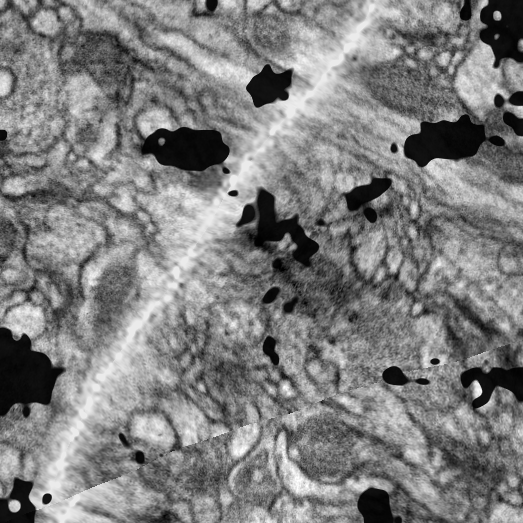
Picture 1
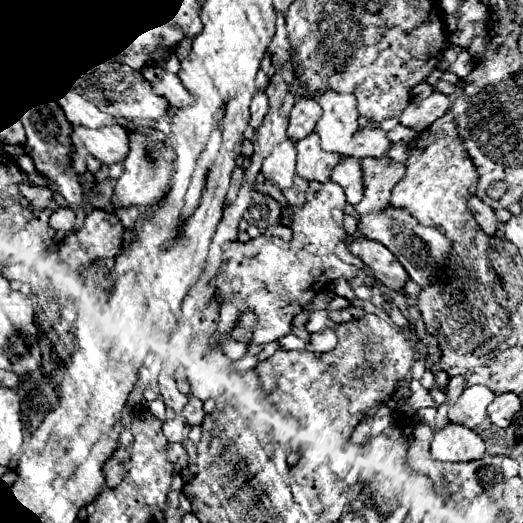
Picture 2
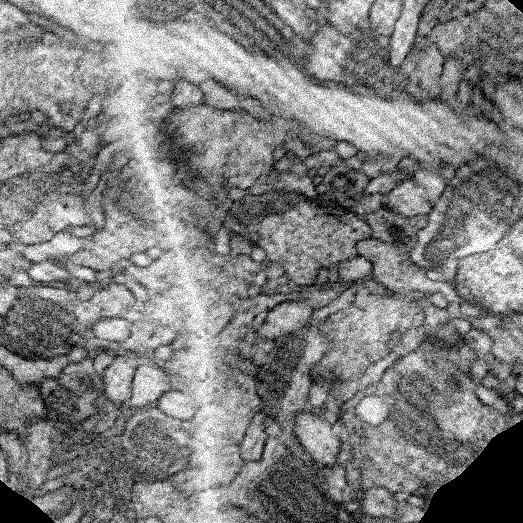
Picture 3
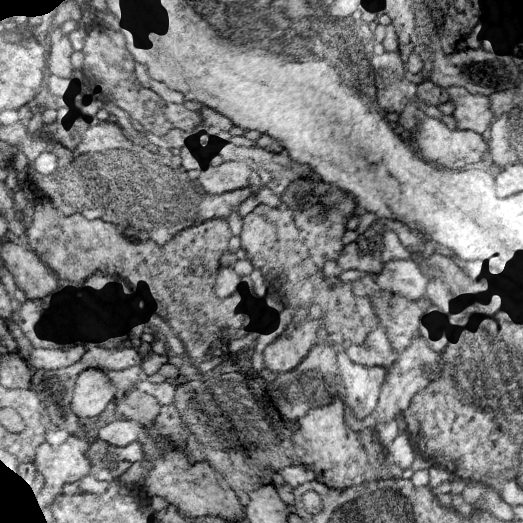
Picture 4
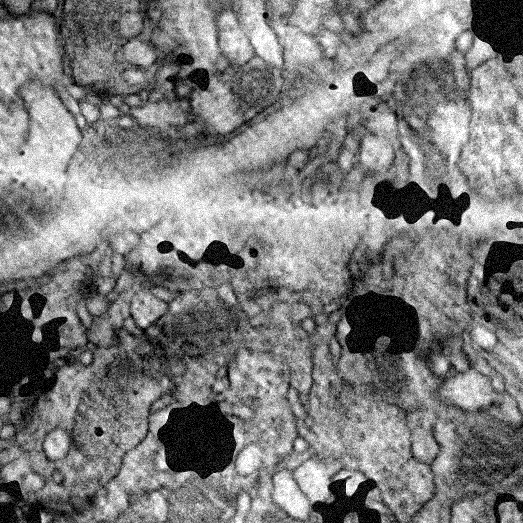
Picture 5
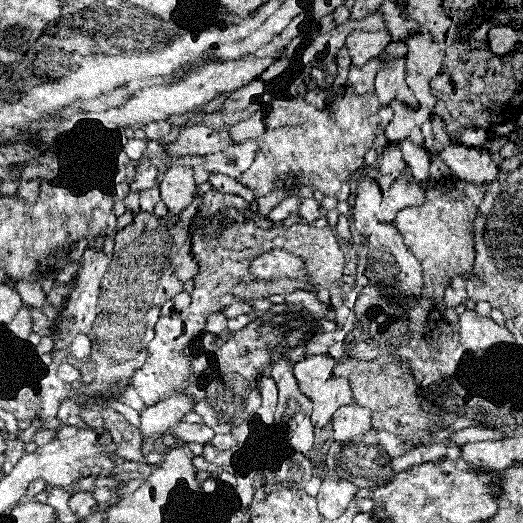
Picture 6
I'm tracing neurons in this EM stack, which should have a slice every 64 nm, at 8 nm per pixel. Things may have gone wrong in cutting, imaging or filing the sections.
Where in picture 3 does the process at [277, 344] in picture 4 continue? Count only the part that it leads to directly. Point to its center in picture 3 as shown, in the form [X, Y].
[286, 318]

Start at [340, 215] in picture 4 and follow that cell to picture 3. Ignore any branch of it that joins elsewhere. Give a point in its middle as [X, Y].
[308, 237]

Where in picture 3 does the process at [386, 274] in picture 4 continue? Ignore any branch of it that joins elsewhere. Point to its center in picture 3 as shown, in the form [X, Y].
[407, 199]

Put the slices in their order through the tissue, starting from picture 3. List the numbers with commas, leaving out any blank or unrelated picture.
3, 5, 1, 6, 2, 4

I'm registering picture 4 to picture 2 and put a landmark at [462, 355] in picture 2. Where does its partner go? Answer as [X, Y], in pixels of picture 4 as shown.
[192, 399]

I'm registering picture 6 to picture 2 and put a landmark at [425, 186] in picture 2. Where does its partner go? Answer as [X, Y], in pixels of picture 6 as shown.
[429, 230]

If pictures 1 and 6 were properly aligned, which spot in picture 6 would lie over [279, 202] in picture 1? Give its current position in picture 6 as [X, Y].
[278, 151]

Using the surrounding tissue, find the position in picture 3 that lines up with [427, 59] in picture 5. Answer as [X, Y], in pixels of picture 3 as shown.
[506, 169]

